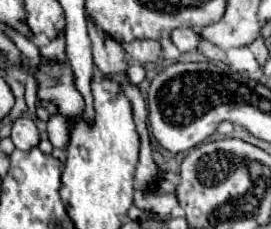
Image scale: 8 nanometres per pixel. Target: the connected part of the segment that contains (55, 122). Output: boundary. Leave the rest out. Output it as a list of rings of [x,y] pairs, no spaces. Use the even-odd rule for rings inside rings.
[[[56,113],[48,119],[48,137],[50,137],[50,143],[58,149],[66,149],[68,141],[70,141],[70,131],[72,131],[72,125],[74,121]]]

